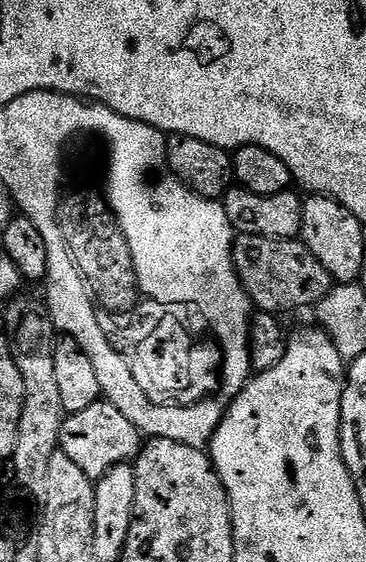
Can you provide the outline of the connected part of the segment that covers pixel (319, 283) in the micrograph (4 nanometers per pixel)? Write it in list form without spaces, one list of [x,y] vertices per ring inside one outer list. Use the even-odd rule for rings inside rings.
[[[237,236],[232,247],[232,261],[253,306],[262,313],[285,315],[291,309],[315,307],[334,288],[326,267],[296,239],[279,241],[273,237]]]

